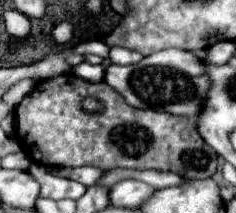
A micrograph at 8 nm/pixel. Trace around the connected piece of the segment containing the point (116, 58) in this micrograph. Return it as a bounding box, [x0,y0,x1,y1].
[110,48,140,66]

